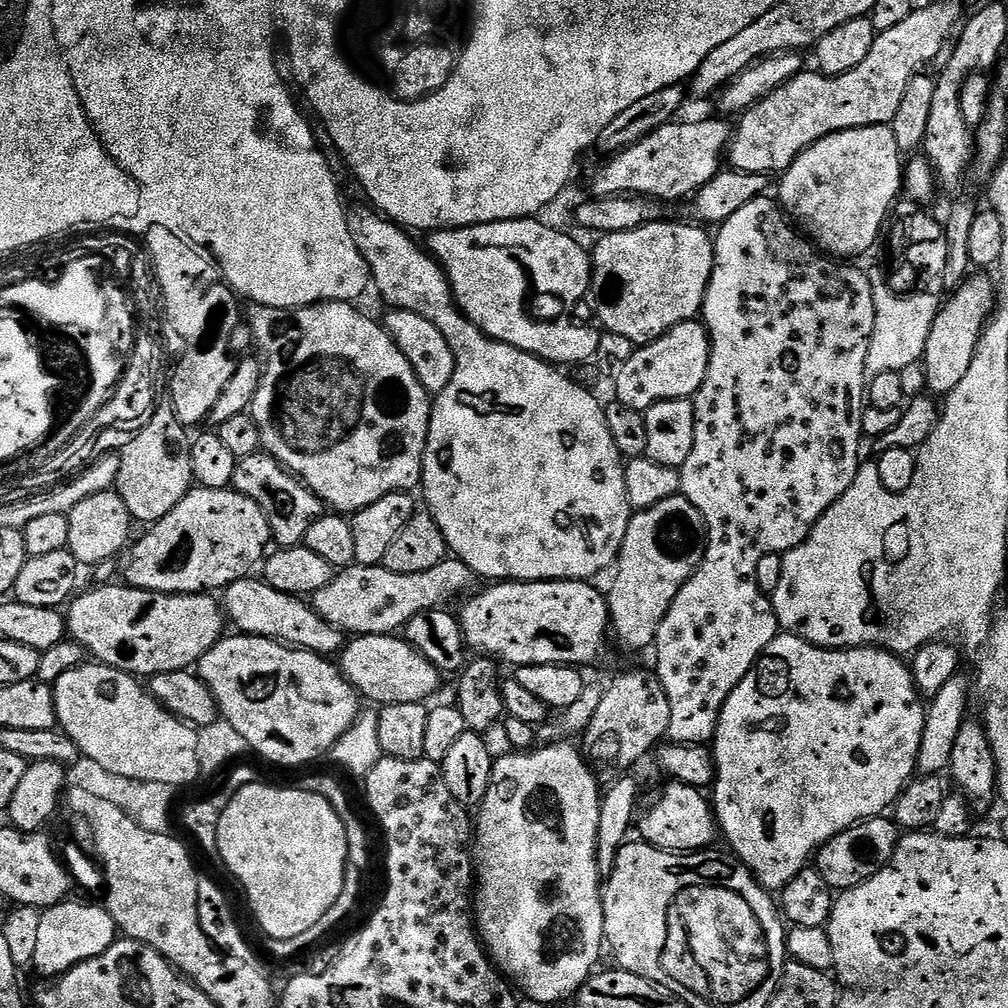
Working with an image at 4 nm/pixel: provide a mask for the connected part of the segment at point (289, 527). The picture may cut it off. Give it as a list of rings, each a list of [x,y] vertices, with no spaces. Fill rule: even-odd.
[[[263,450],[250,454],[250,458],[237,460],[234,478],[232,479],[232,488],[241,492],[246,498],[258,502],[258,506],[262,506],[262,510],[272,527],[272,539],[280,548],[297,547],[303,541],[306,530],[310,530],[310,526],[314,526],[314,522],[318,522],[318,518],[325,515],[326,512],[324,501],[318,499],[293,472],[282,467],[273,456],[269,456]]]

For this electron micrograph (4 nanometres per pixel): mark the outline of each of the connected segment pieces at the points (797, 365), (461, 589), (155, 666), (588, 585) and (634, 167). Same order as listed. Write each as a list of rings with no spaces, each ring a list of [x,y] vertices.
[[[767,195],[754,198],[750,202],[746,202],[746,206],[742,206],[742,210],[737,210],[735,214],[730,214],[730,218],[725,224],[719,225],[718,231],[715,233],[714,243],[716,246],[716,257],[714,258],[714,270],[712,277],[708,283],[706,290],[706,298],[704,299],[704,306],[702,309],[702,323],[708,330],[708,337],[710,338],[710,346],[712,353],[710,354],[710,366],[706,370],[706,378],[702,382],[702,386],[696,392],[694,403],[696,409],[694,410],[694,450],[690,450],[690,458],[686,458],[686,462],[679,469],[680,470],[680,491],[686,499],[689,500],[694,506],[698,506],[698,510],[703,514],[704,521],[708,527],[708,545],[704,551],[702,562],[698,566],[698,570],[685,582],[678,590],[678,594],[674,598],[674,602],[668,608],[666,618],[662,618],[662,626],[658,626],[658,634],[656,635],[656,642],[654,645],[654,653],[656,652],[656,665],[654,671],[658,679],[662,682],[662,686],[666,690],[666,698],[670,698],[670,726],[668,727],[667,739],[671,743],[678,745],[686,744],[699,744],[701,746],[707,745],[709,741],[716,735],[716,727],[720,721],[720,715],[724,709],[724,704],[730,698],[730,694],[742,682],[742,678],[746,678],[749,670],[756,665],[756,661],[763,656],[766,646],[770,646],[772,639],[778,635],[778,625],[776,623],[776,611],[772,609],[771,599],[764,594],[759,586],[756,585],[755,572],[758,562],[761,562],[764,555],[768,553],[783,554],[792,548],[797,548],[798,545],[804,543],[812,533],[818,521],[822,518],[822,514],[828,507],[835,504],[838,500],[843,500],[844,495],[850,491],[854,478],[860,475],[860,465],[862,457],[860,457],[860,440],[864,436],[862,430],[862,414],[866,407],[866,373],[868,372],[868,363],[866,362],[866,350],[870,350],[870,334],[874,334],[874,294],[872,293],[873,281],[867,280],[862,273],[856,268],[851,268],[851,263],[837,262],[835,259],[829,258],[827,255],[821,254],[793,225],[790,223],[789,217],[786,215],[783,208],[775,199],[768,200]]]
[[[455,558],[438,562],[431,570],[422,570],[422,574],[394,574],[394,570],[382,566],[367,568],[355,563],[351,568],[339,569],[330,583],[310,597],[310,603],[323,620],[349,637],[390,636],[407,626],[410,618],[467,597],[477,580],[470,566]]]
[[[104,582],[96,586],[100,588],[81,591],[66,608],[68,636],[79,642],[85,653],[101,664],[109,664],[137,678],[151,678],[163,672],[182,672],[199,665],[200,659],[225,635],[226,613],[215,595],[195,592],[171,596],[134,588],[124,582],[116,583]]]
[[[525,580],[523,582],[496,582],[485,592],[477,591],[475,594],[469,595],[463,601],[464,609],[458,612],[460,629],[464,632],[464,642],[469,649],[475,650],[477,653],[483,654],[488,658],[495,658],[497,661],[512,664],[511,666],[534,666],[535,664],[567,664],[569,666],[581,666],[580,664],[592,664],[604,652],[604,647],[608,644],[608,636],[610,640],[610,621],[608,618],[608,602],[603,591],[599,592],[595,588],[595,583],[586,580]]]
[[[727,119],[720,120],[688,120],[685,124],[673,122],[664,124],[658,130],[651,132],[646,138],[634,142],[629,148],[609,155],[608,160],[592,176],[593,197],[598,196],[647,196],[650,200],[684,200],[695,197],[696,191],[706,182],[710,182],[722,171],[726,160],[728,145],[732,142],[733,125]]]

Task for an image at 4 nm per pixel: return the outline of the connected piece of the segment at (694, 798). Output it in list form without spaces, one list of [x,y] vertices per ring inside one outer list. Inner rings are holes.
[[[668,782],[656,805],[638,820],[639,839],[663,852],[691,854],[711,849],[718,840],[716,814],[709,797],[701,789],[685,784]]]

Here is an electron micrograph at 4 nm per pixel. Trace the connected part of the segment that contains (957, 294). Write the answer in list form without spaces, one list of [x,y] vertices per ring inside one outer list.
[[[969,275],[964,283],[949,295],[952,297],[943,301],[938,318],[934,318],[934,326],[930,326],[930,338],[926,338],[923,361],[927,391],[940,398],[947,397],[948,393],[954,390],[954,386],[958,386],[958,382],[966,378],[966,370],[970,370],[970,362],[976,356],[980,333],[989,323],[998,299],[994,291],[993,277],[991,280],[988,277],[991,275],[976,275],[980,276]]]

